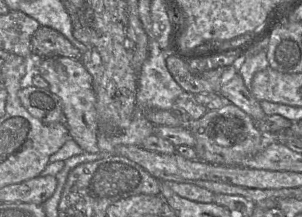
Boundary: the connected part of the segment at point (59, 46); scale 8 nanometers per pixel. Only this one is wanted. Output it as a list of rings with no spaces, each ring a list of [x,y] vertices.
[[[40,25],[31,38],[31,51],[40,58],[64,56],[82,61],[83,54],[57,30]]]

